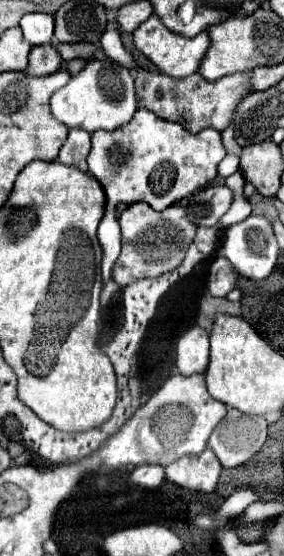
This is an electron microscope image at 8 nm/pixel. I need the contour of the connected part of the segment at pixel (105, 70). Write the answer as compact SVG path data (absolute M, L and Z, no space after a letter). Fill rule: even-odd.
M89 60L87 66L77 74L71 76L69 84L63 86L61 90L57 90L51 96L51 112L57 120L61 120L67 128L81 128L87 132L95 132L95 130L117 130L121 126L125 126L133 114L137 110L137 96L135 96L135 86L133 86L133 78L129 74L129 70L113 60Z

